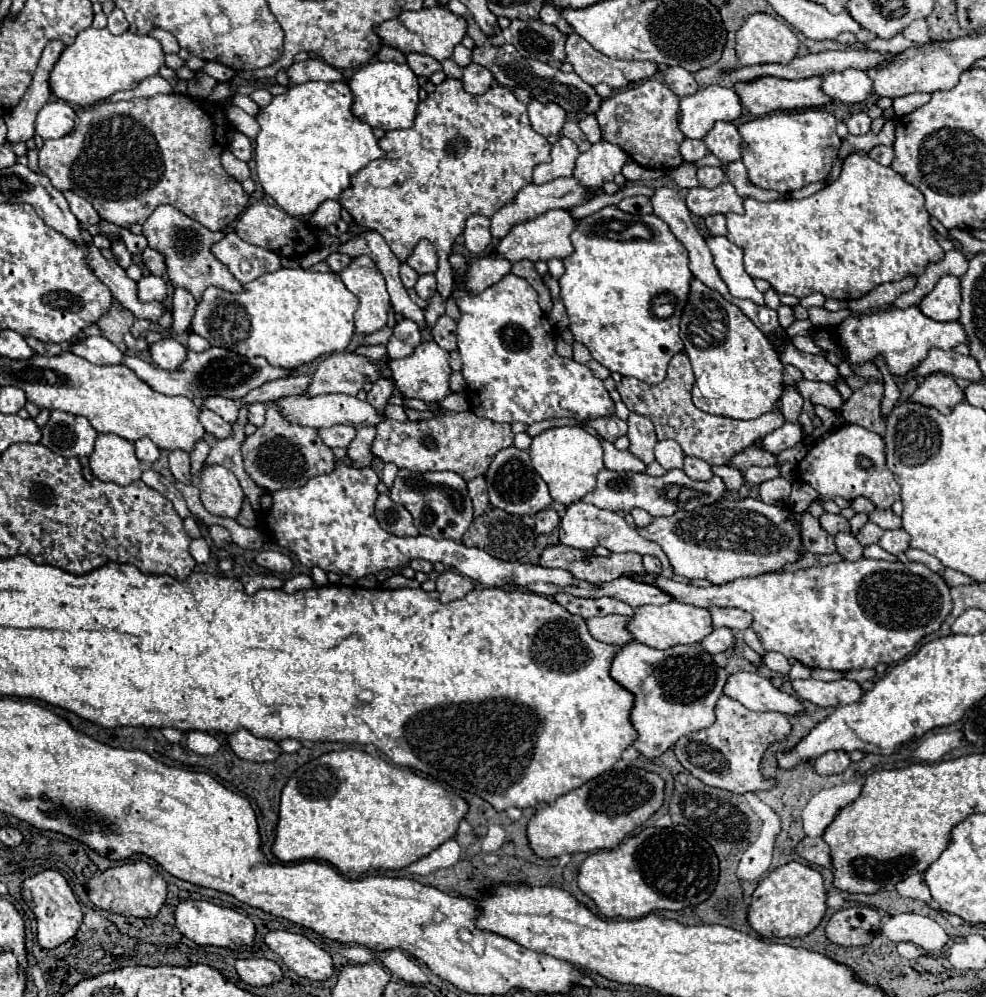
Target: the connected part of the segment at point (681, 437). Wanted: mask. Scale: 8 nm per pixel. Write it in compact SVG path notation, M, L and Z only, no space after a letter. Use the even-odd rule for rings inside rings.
M680 352L672 356L668 374L660 384L646 384L634 376L632 378L624 376L622 382L616 386L616 390L620 392L620 398L630 412L636 412L652 420L658 440L668 440L668 438L676 440L686 456L700 458L710 466L724 466L726 462L732 460L734 454L752 446L754 442L758 442L760 438L774 432L786 422L780 408L766 412L756 420L732 420L726 416L706 414L692 404L692 384L694 384L694 374L690 358L684 352Z

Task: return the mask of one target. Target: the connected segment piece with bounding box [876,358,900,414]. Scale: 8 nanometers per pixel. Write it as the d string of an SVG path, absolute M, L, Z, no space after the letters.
M876 358L876 366L880 368L880 372L882 372L882 378L884 378L884 400L882 400L882 412L884 414L890 414L890 410L896 406L896 402L898 402L898 396L900 396L900 390L898 390L898 386L894 384L894 380L892 380L892 374L886 370L886 366L884 366L884 360L882 358Z

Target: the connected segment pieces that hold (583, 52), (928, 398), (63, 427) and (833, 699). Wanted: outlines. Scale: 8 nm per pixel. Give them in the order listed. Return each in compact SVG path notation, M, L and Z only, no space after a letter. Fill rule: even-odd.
M572 32L566 40L566 56L574 66L574 72L590 86L600 82L608 84L612 90L626 88L652 78L658 72L654 62L640 60L612 60L606 54L592 48L580 34Z
M930 374L918 386L918 390L910 396L910 402L918 402L922 406L936 408L942 414L950 414L950 410L964 400L964 392L958 388L952 376L946 374Z
M54 410L50 412L46 426L42 428L40 444L66 458L88 458L94 450L96 436L96 430L84 416L72 416Z
M806 678L806 680L792 680L792 688L794 692L802 698L808 700L816 706L844 706L850 702L856 702L864 692L856 682L850 682L846 678L838 680L838 682L822 682L822 680L814 680L814 678Z

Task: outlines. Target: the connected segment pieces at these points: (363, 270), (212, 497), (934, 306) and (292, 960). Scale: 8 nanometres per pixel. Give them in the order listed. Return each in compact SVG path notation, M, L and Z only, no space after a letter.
M358 256L348 268L340 272L346 288L358 296L360 304L354 314L356 332L372 334L386 326L388 318L388 292L382 274L368 256Z
M206 466L200 476L200 500L214 516L238 518L244 492L230 470L224 466Z
M942 276L934 286L934 290L922 298L918 308L924 316L936 322L954 322L958 320L960 302L962 302L960 278Z
M274 930L266 934L264 942L282 958L282 962L290 970L294 970L302 978L328 980L334 972L330 954L302 934Z

